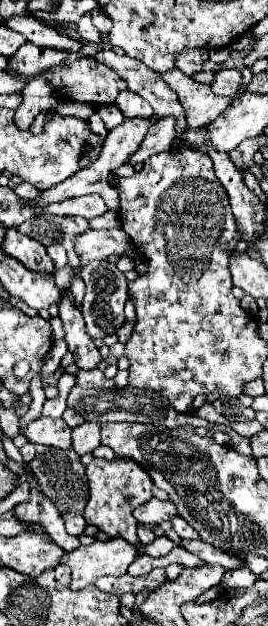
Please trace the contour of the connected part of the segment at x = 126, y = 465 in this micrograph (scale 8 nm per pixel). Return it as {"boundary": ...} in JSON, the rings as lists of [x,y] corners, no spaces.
{"boundary":[[[94,457],[90,461],[90,465],[86,467],[86,475],[88,475],[88,483],[90,483],[90,501],[86,505],[84,519],[90,525],[98,525],[110,537],[126,539],[128,543],[134,545],[136,549],[141,548],[140,551],[150,557],[164,557],[174,549],[174,543],[166,535],[156,537],[148,545],[141,545],[139,542],[138,522],[132,517],[132,511],[134,511],[134,507],[152,499],[152,487],[154,487],[148,471],[144,467],[140,467],[140,463],[136,463],[134,459],[122,459],[122,457],[116,457],[112,461]]]}

